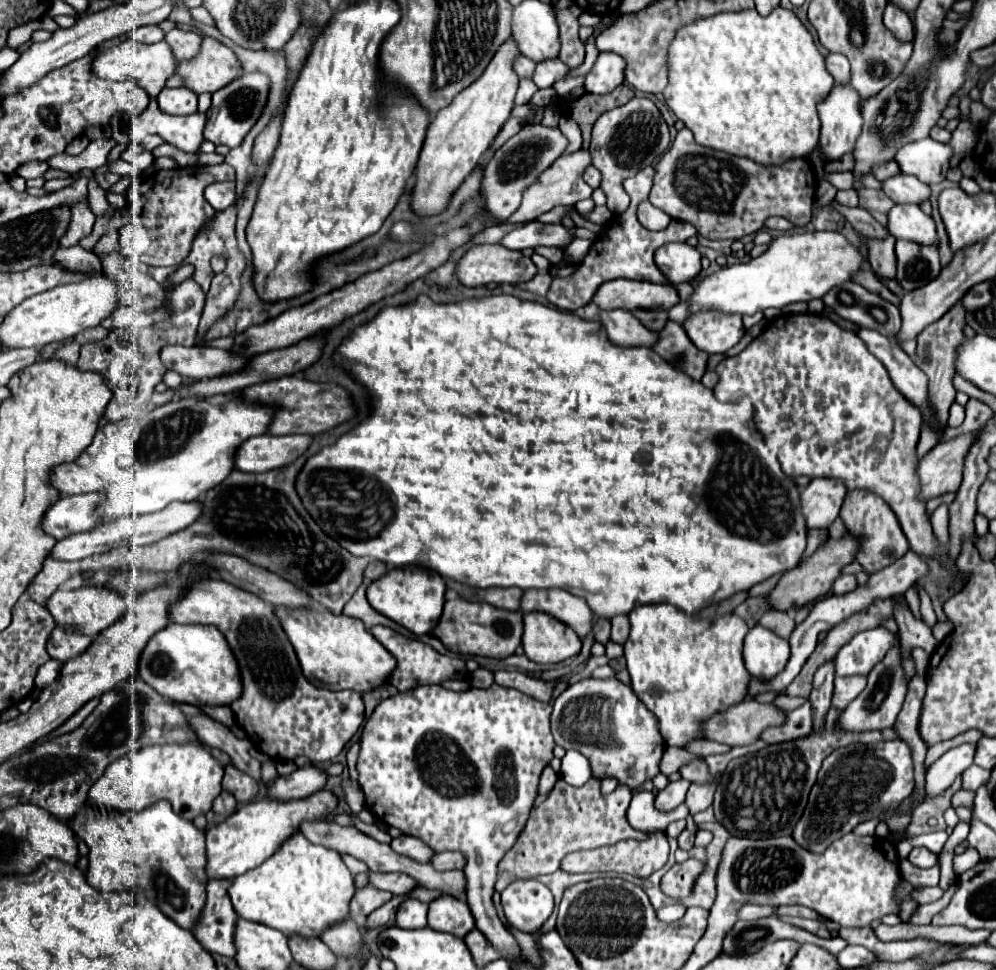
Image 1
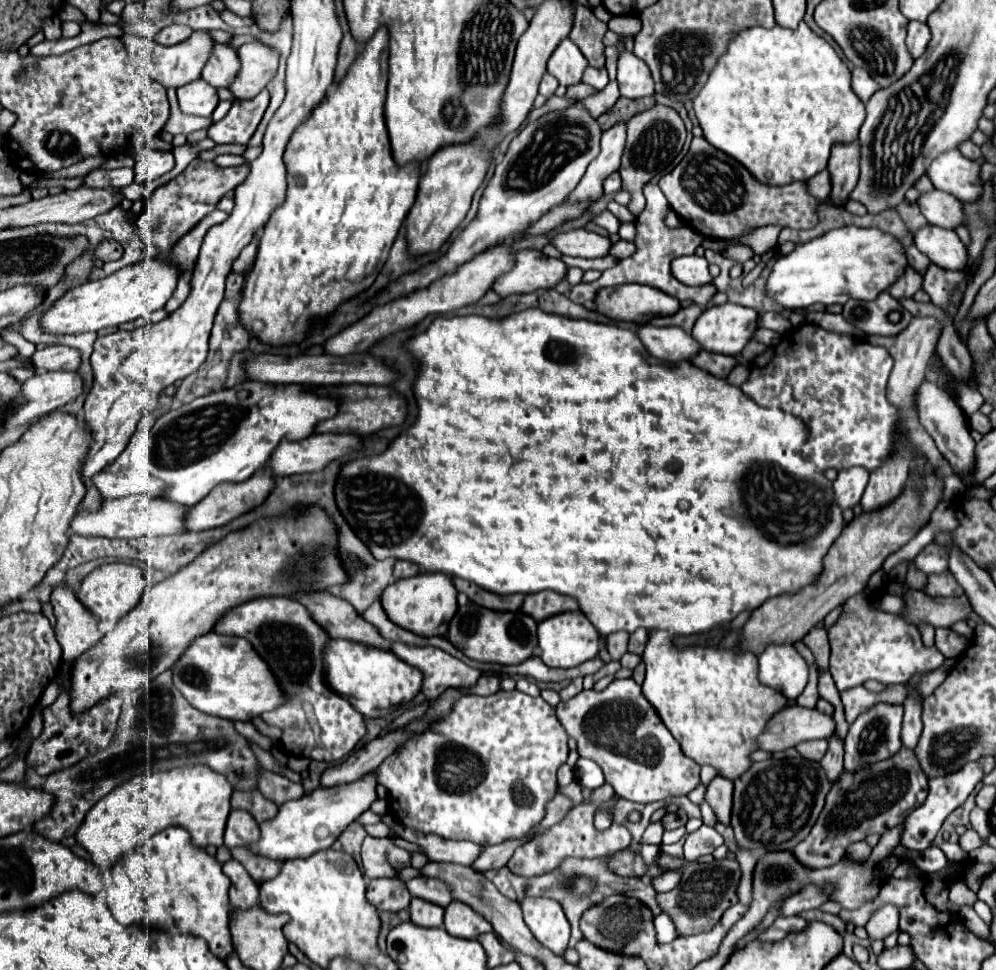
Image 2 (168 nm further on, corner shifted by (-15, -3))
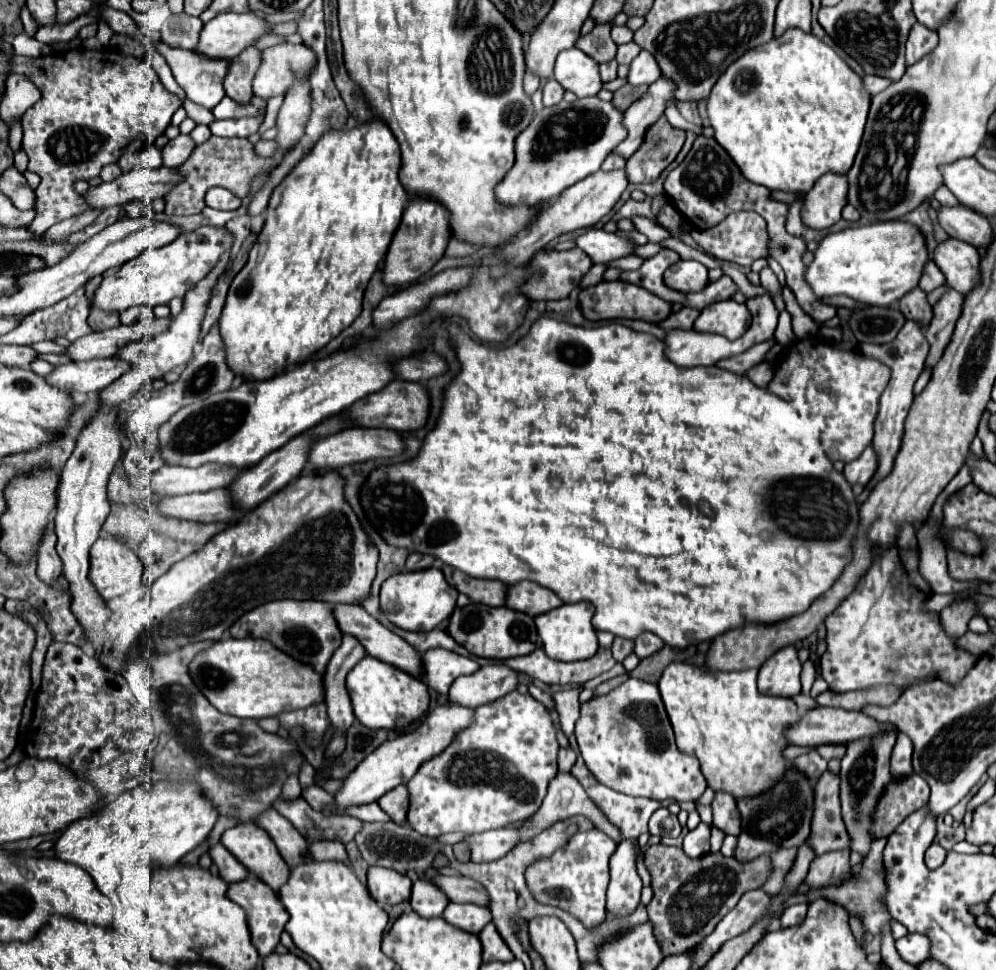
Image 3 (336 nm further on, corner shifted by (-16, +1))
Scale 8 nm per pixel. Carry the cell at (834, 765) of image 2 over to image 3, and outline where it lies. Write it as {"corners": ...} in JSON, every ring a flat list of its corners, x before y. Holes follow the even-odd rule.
{"corners":[[828,768,816,784,816,804,812,816,810,844,816,854,850,850,850,836,840,816,840,776]]}

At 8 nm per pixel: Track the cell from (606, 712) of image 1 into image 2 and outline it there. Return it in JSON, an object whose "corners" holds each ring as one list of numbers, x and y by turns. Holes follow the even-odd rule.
{"corners":[[633,678,615,680,603,692,583,690,557,706,557,718,577,740,579,756,597,762,615,794,631,802,657,802,687,796,699,786,701,766,681,752,679,742,661,722]]}

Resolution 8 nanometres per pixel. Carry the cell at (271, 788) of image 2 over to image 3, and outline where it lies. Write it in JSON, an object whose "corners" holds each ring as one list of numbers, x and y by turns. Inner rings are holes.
{"corners":[[280,796,280,800,276,800,274,808,284,818,288,818,294,824,294,828,308,840,334,838,334,840,340,840,346,844,362,828,362,822,352,816,324,818,320,812,314,812,302,796,298,796,296,800,286,800]]}

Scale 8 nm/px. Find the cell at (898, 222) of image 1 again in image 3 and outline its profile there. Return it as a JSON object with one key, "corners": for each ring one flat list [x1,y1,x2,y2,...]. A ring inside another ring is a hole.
{"corners":[[956,238,940,242,934,250,934,262,946,276,946,282,960,294,968,294,980,280,980,254,972,244]]}

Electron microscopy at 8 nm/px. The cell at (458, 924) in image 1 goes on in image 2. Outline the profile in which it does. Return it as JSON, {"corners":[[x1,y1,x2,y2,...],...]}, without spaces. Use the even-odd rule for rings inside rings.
{"corners":[[459,900,445,908,443,928,457,938,477,938,479,934,493,932,493,926,479,912]]}

